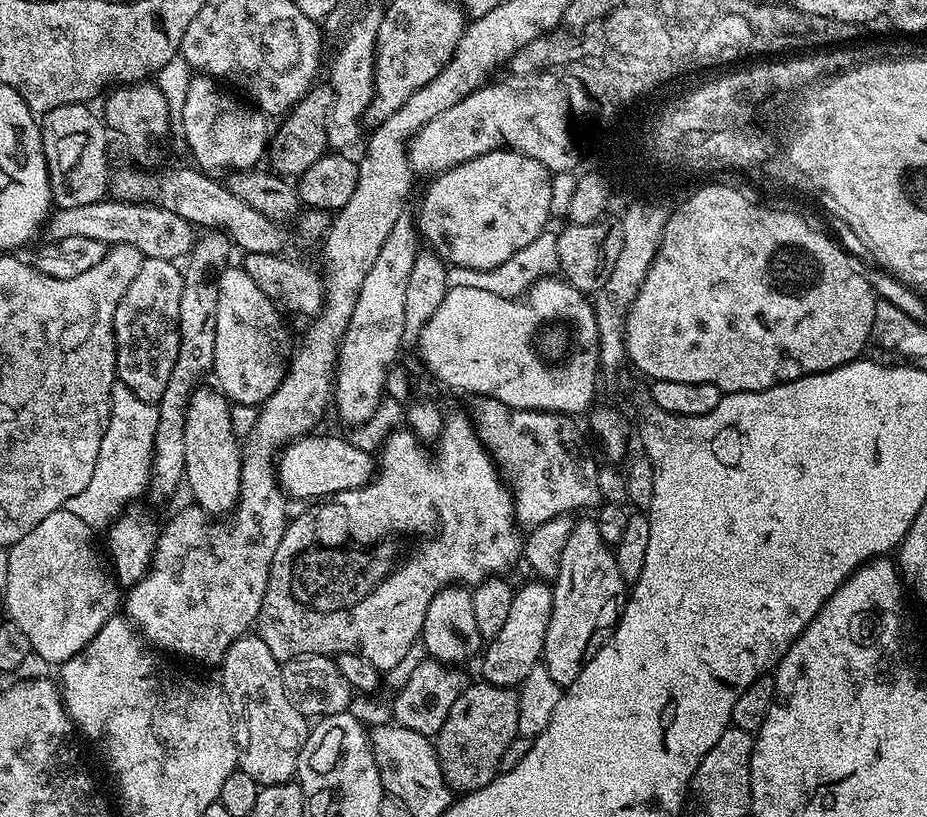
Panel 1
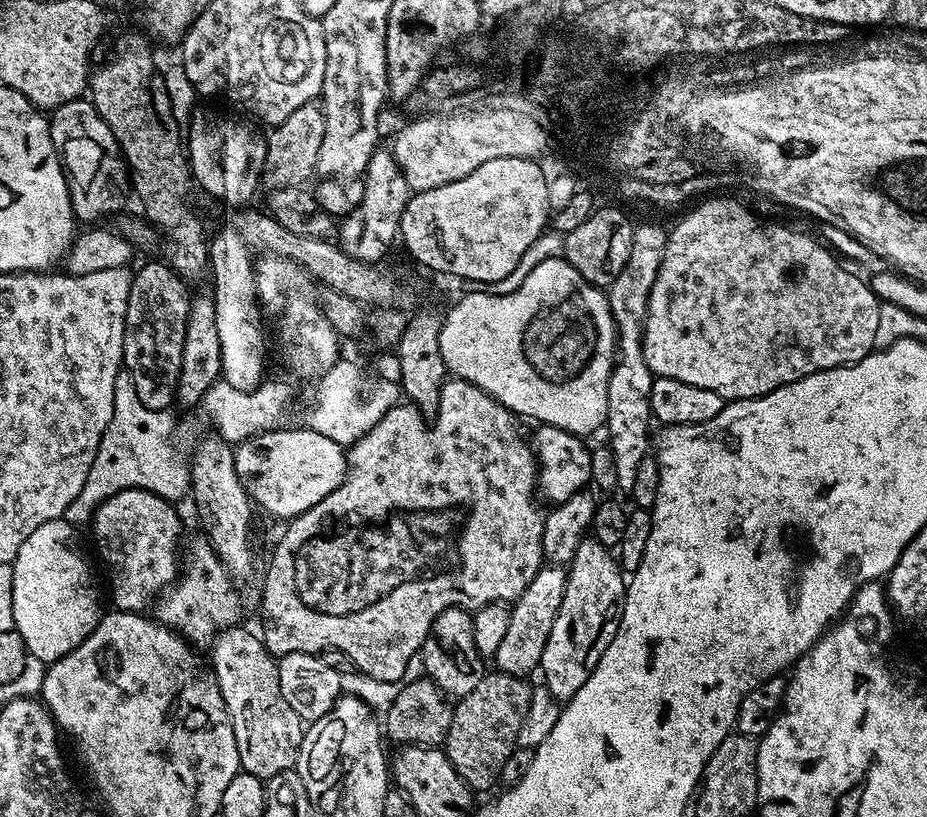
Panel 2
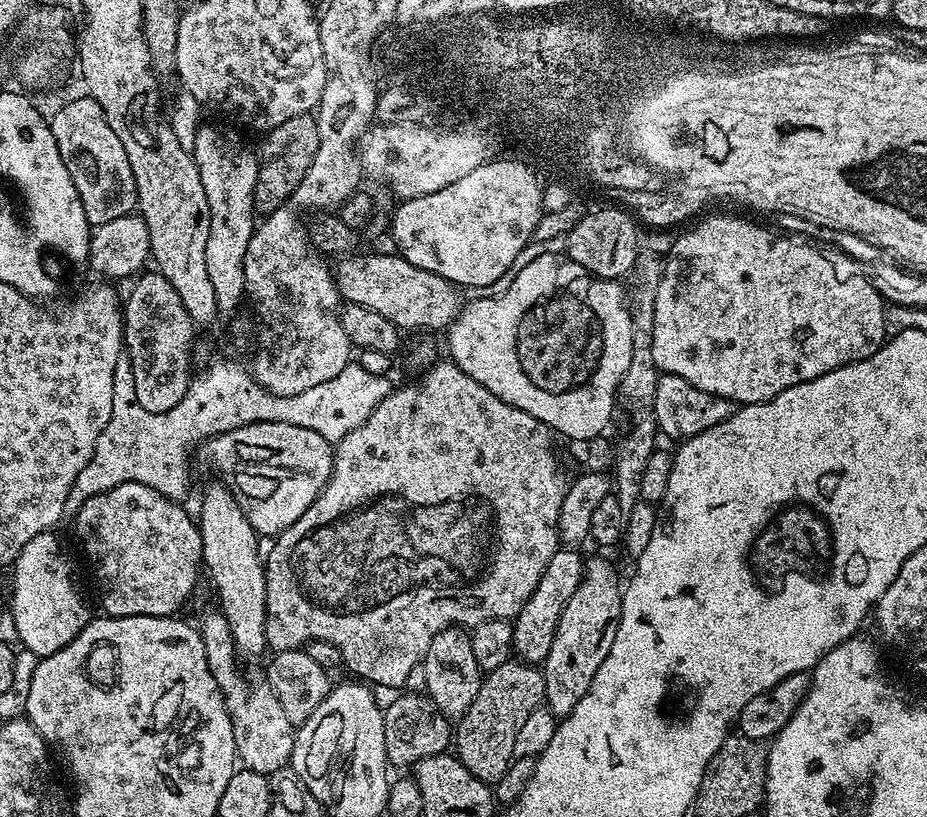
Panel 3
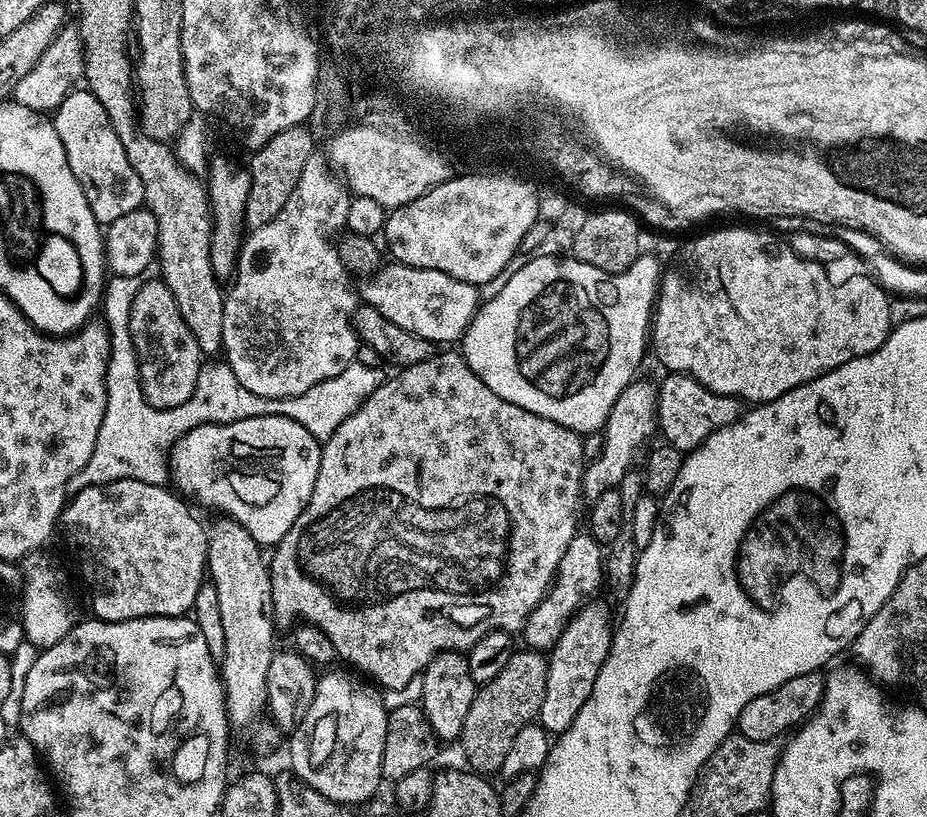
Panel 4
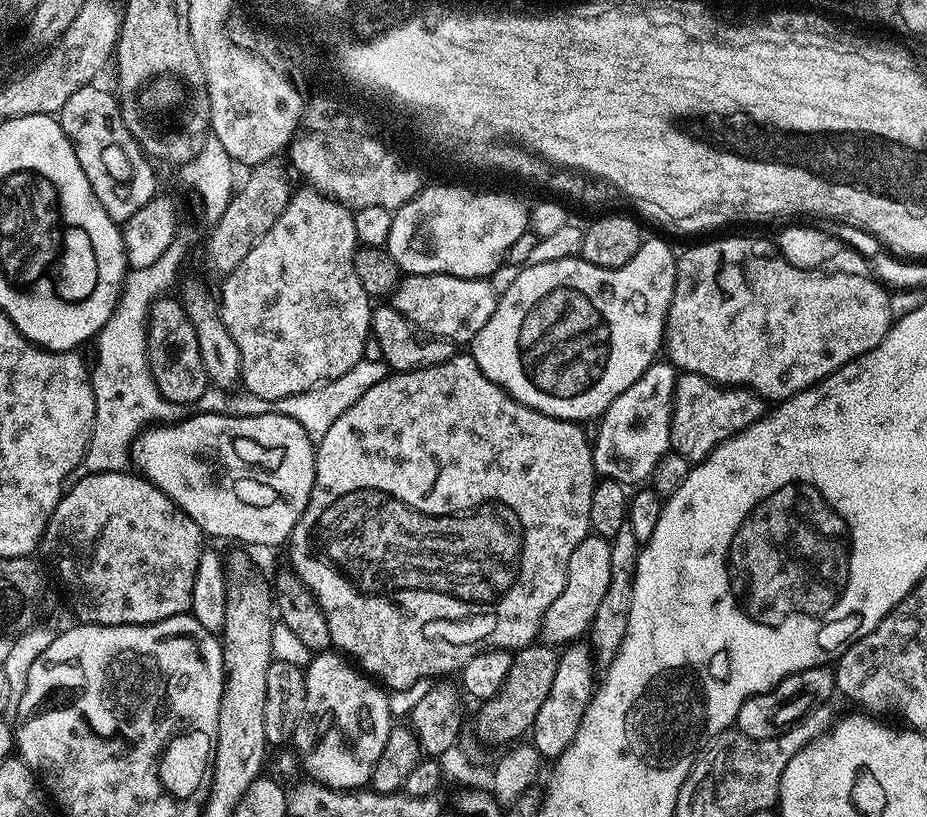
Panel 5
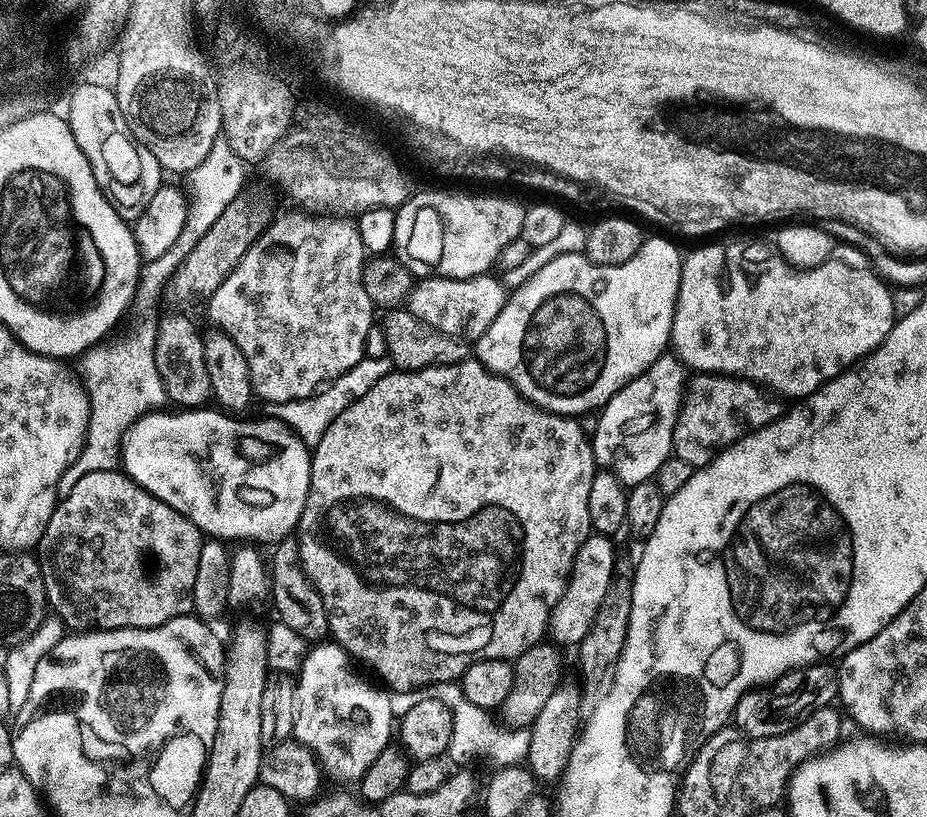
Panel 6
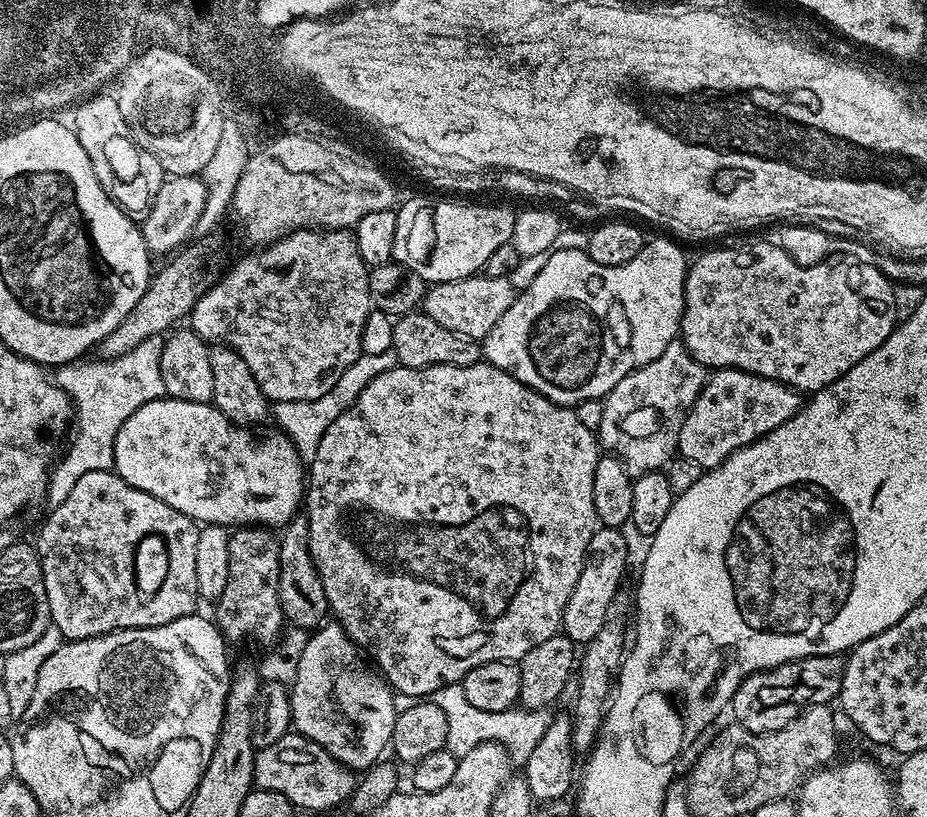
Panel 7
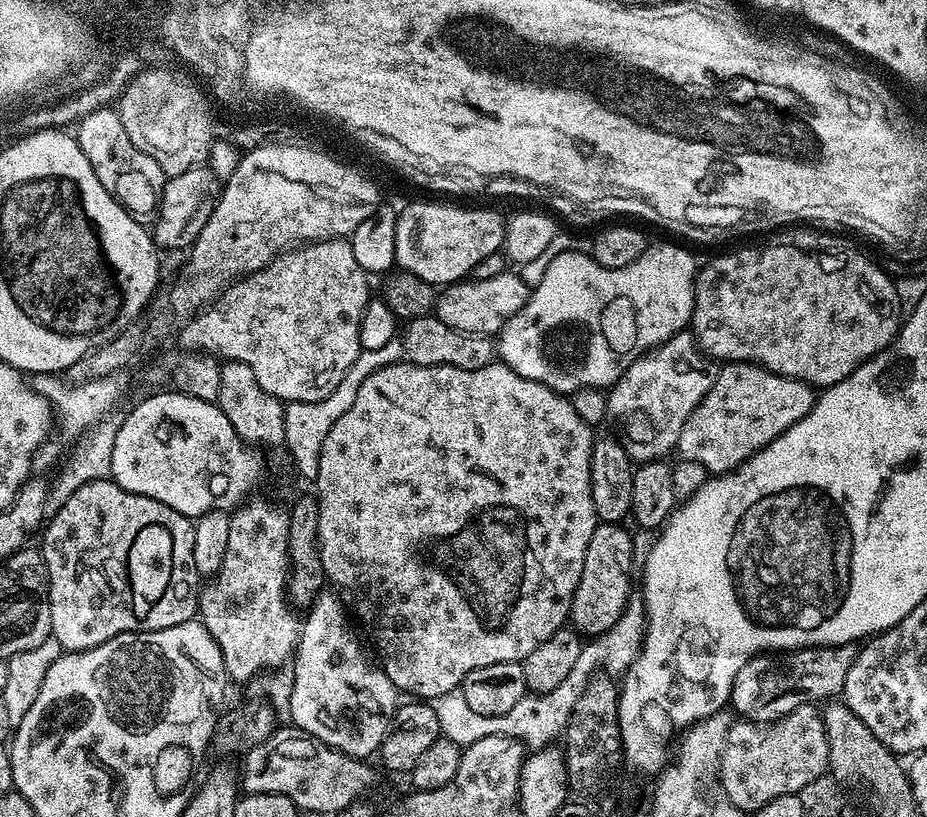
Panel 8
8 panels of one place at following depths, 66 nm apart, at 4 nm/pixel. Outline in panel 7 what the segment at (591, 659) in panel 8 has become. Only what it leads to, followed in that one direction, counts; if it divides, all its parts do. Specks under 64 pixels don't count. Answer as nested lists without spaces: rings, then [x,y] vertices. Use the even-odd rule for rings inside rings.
[[[463,683],[442,686],[430,697],[431,703],[446,714],[446,747],[450,754],[457,758],[470,754],[479,744],[498,744],[508,754],[513,765],[523,766],[528,763],[530,754],[534,754],[534,746],[538,746],[538,738],[546,730],[550,716],[544,710],[525,710],[514,706],[505,712],[478,710],[478,706],[470,706],[464,697]]]

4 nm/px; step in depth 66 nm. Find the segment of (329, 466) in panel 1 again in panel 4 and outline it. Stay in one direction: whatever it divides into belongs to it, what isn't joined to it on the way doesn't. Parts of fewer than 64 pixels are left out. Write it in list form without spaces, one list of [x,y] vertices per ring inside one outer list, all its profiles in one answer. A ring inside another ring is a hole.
[[[259,416],[225,424],[203,424],[178,438],[172,448],[170,480],[175,491],[193,505],[213,508],[216,514],[234,519],[250,530],[257,544],[275,546],[288,533],[290,526],[294,526],[298,514],[302,514],[310,502],[320,469],[321,447],[321,441],[315,440],[306,426],[298,426],[298,422],[285,416]]]

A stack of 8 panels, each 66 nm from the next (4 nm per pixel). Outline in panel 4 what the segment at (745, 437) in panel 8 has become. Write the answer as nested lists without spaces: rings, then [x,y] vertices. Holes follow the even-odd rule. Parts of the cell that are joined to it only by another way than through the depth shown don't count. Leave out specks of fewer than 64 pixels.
[[[668,372],[665,377],[656,390],[656,426],[663,443],[687,454],[706,442],[710,434],[722,430],[722,426],[740,419],[742,404],[737,397],[718,394],[684,372]]]

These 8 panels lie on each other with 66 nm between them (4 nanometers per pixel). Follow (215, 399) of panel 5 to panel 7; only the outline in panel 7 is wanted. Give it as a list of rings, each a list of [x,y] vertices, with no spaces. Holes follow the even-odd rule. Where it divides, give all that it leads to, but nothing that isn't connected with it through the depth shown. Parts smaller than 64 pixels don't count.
[[[392,352],[370,354],[369,356],[362,354],[340,375],[338,382],[334,382],[334,386],[330,390],[326,390],[326,394],[322,394],[322,398],[277,400],[270,408],[271,419],[276,419],[275,427],[292,439],[294,446],[300,452],[300,459],[311,462],[318,450],[318,442],[322,442],[322,434],[326,434],[326,430],[330,430],[330,426],[334,426],[338,417],[356,401],[358,394],[362,394],[362,390],[366,390],[366,386],[374,378],[378,378],[378,374],[395,367],[397,367],[396,355]]]

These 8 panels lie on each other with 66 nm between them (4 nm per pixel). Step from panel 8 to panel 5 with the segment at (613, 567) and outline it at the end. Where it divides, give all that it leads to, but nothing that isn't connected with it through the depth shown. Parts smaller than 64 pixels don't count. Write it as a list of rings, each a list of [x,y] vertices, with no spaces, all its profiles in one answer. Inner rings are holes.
[[[589,534],[585,540],[578,542],[574,554],[570,554],[568,584],[562,594],[558,594],[554,602],[550,602],[550,610],[546,610],[540,623],[539,643],[567,646],[579,641],[589,631],[610,583],[611,550],[611,543],[595,534]]]

